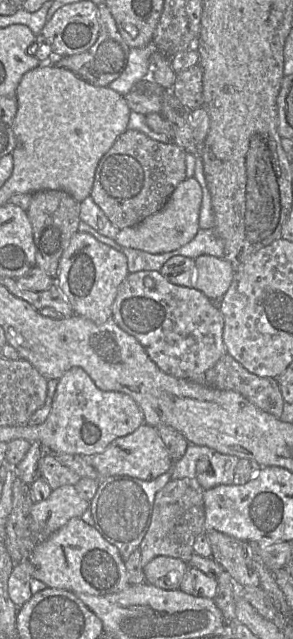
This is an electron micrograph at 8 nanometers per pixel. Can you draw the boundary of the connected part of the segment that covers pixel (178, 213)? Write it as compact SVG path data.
M186 178L174 190L166 205L159 212L149 216L141 223L121 229L115 241L122 247L139 249L151 254L167 253L180 249L196 236L202 202L202 189L198 181Z

